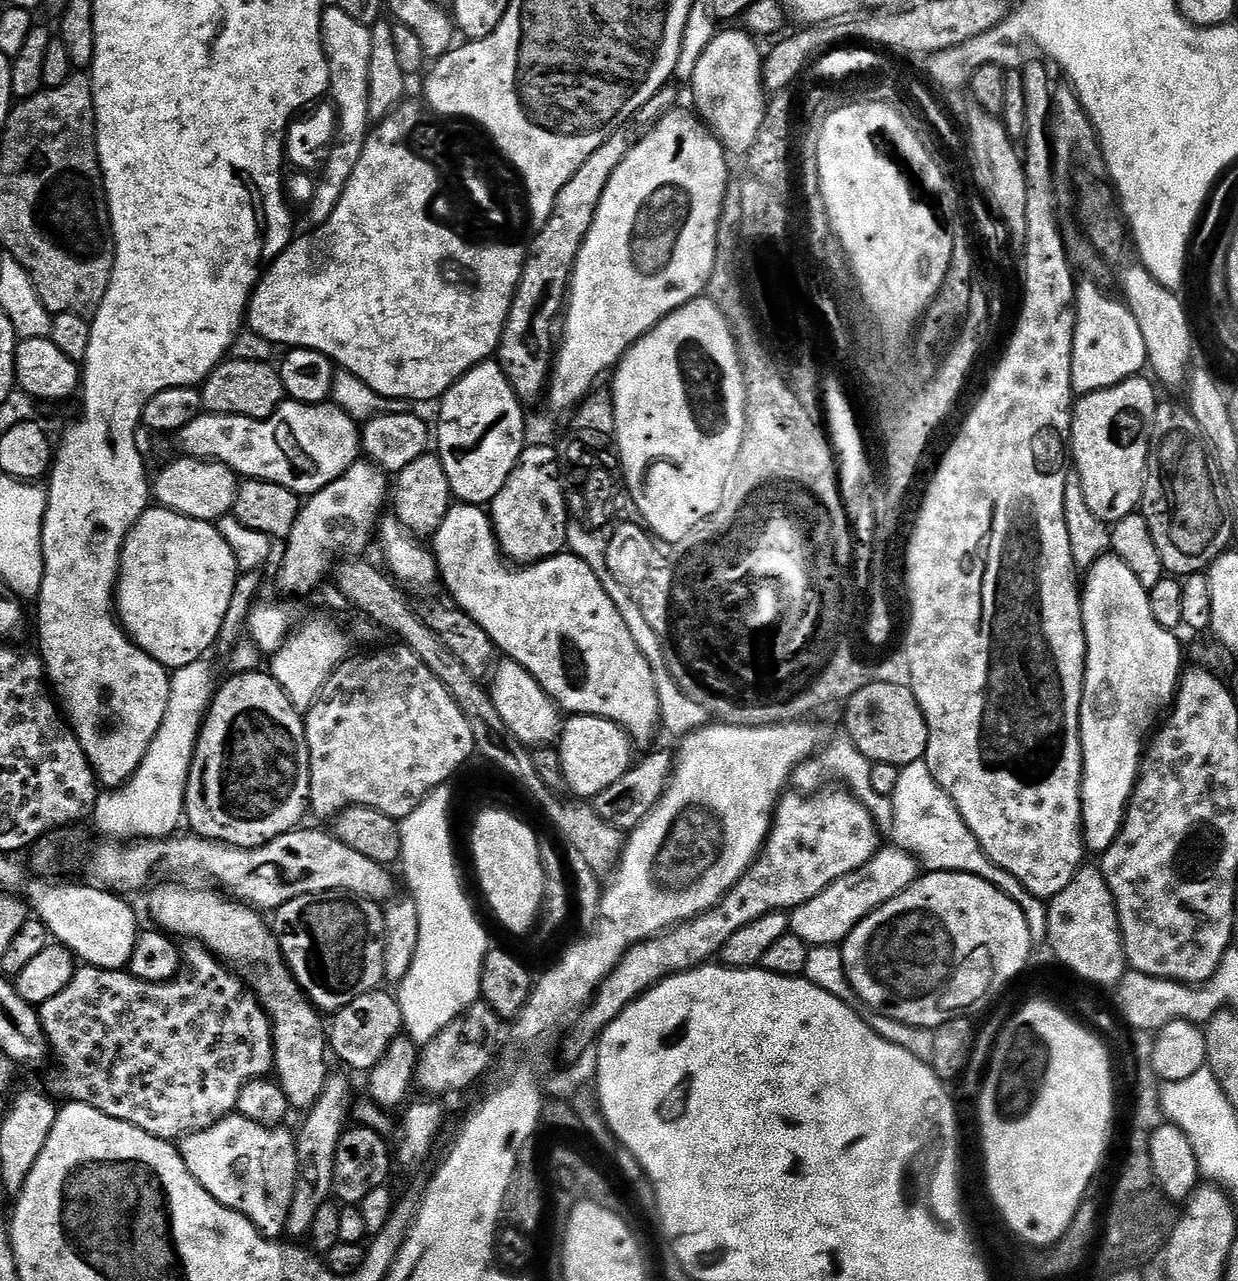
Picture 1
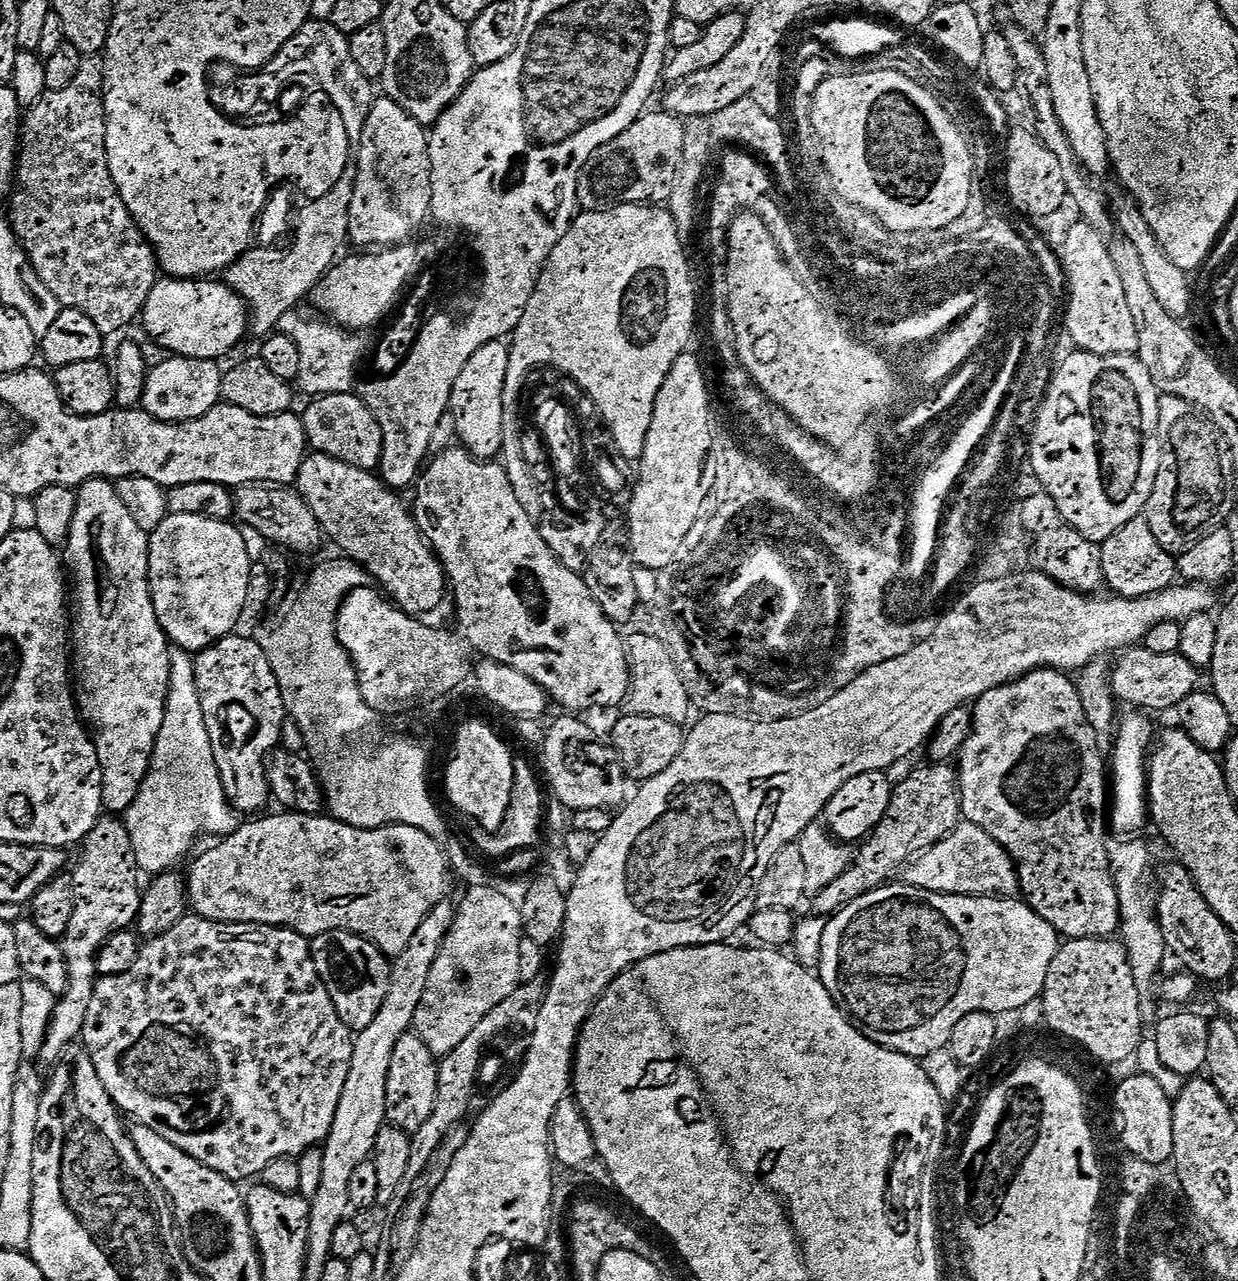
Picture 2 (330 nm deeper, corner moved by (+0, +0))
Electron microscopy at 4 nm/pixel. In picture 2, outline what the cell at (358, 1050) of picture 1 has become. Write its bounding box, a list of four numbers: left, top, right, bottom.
[386,1034,437,1134]

